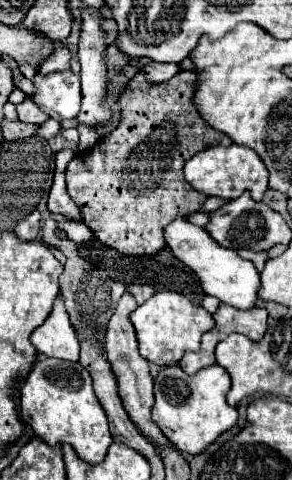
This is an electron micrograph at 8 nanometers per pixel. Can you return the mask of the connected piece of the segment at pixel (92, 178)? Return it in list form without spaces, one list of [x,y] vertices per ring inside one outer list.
[[[180,70],[174,78],[170,78],[168,82],[160,82],[160,84],[148,82],[146,74],[138,72],[128,82],[126,90],[122,92],[118,100],[120,104],[118,128],[110,136],[96,142],[92,150],[80,152],[74,156],[74,160],[70,160],[66,168],[68,194],[80,208],[80,220],[94,232],[94,236],[102,244],[122,254],[128,254],[128,256],[152,256],[166,246],[164,228],[174,218],[178,216],[188,218],[190,214],[202,210],[208,196],[196,192],[186,182],[182,166],[190,156],[206,150],[208,146],[222,144],[226,134],[208,126],[208,122],[200,116],[196,102],[194,102],[196,82],[198,82],[198,74],[190,70],[188,72]]]

